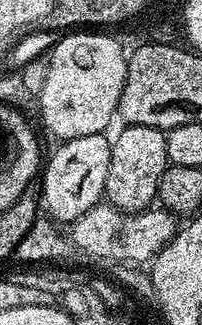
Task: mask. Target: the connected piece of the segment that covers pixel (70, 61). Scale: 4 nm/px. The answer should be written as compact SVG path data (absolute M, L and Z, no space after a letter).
M80 29L75 33L68 33L64 36L65 39L60 39L52 47L52 56L46 59L46 77L43 82L42 91L38 96L38 116L44 122L44 127L50 134L56 138L56 141L63 141L65 139L73 139L74 137L86 137L87 135L98 135L107 132L109 129L108 122L111 121L112 115L117 114L120 98L122 97L122 89L126 85L126 73L128 72L128 57L123 55L122 49L119 47L119 43L116 40L115 34L109 33L109 35L100 35L104 33L97 33L92 29Z

